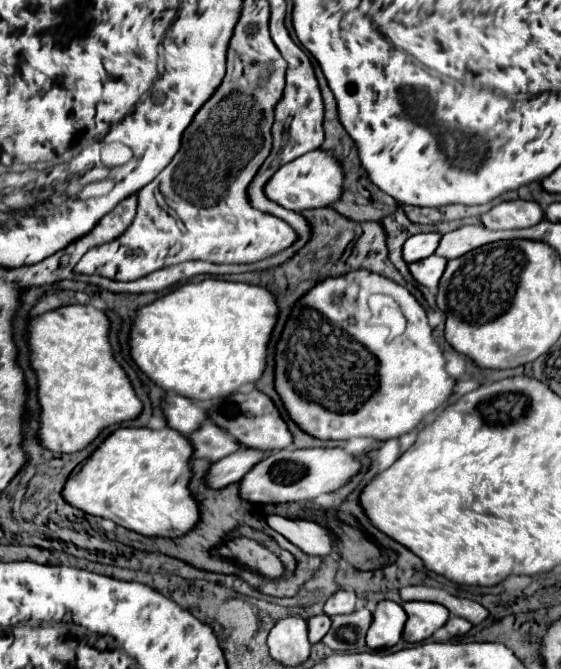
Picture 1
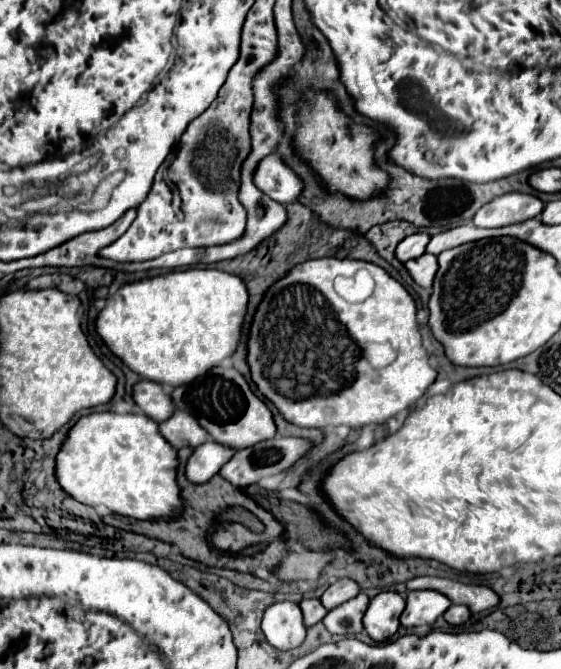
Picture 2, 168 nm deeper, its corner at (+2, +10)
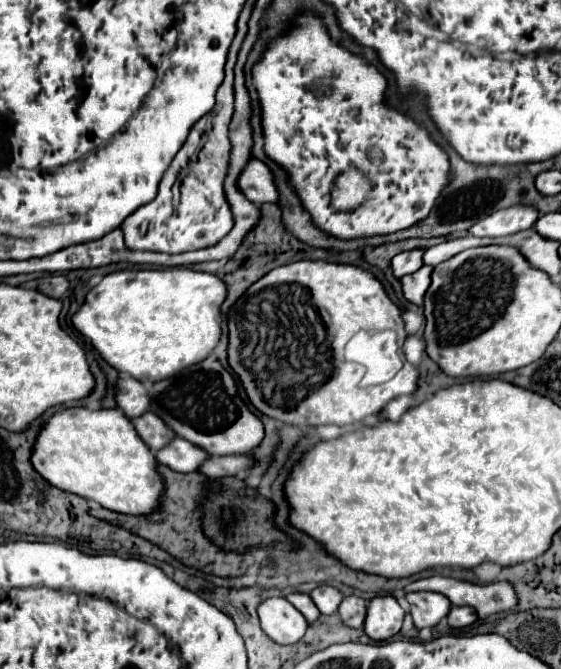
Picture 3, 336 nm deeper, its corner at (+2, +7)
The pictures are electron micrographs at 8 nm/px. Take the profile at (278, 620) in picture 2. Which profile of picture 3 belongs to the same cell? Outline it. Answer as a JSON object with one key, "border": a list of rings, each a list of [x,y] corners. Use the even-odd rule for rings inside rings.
{"border":[[[284,597],[262,601],[258,607],[258,617],[262,623],[262,631],[278,645],[298,643],[308,629],[308,621],[304,619],[304,615]]]}

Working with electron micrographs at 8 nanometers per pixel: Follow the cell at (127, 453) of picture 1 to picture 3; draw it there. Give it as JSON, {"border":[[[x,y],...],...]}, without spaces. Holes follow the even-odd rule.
{"border":[[[72,407],[64,409],[62,413],[52,415],[32,451],[32,465],[34,469],[54,487],[62,491],[70,491],[78,497],[92,499],[100,503],[102,507],[124,513],[124,515],[150,515],[156,513],[160,507],[160,497],[164,493],[164,479],[158,473],[158,461],[154,461],[154,453],[142,445],[142,439],[134,433],[132,421],[120,411],[120,409],[100,409],[100,411],[90,411],[84,407]]]}

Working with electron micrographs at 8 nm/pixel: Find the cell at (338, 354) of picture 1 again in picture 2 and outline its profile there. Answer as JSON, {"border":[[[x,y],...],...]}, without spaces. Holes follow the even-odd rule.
{"border":[[[318,258],[294,266],[284,278],[274,282],[254,312],[246,342],[246,362],[252,382],[278,408],[284,420],[304,428],[330,428],[338,424],[360,428],[370,422],[382,424],[420,400],[426,388],[436,380],[436,370],[430,368],[428,352],[422,348],[414,298],[390,278],[386,270],[362,260]],[[360,268],[370,270],[376,286],[370,298],[352,304],[336,294],[334,278],[352,276],[352,272]],[[382,340],[388,340],[398,350],[398,358],[386,370],[374,370],[364,358],[362,348],[366,342]]]}

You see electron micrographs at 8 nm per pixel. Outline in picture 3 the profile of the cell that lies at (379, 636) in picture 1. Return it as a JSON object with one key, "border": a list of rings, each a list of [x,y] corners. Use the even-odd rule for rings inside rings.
{"border":[[[374,597],[368,605],[368,615],[364,623],[364,631],[374,641],[386,641],[394,637],[404,623],[404,609],[396,601],[396,597]]]}

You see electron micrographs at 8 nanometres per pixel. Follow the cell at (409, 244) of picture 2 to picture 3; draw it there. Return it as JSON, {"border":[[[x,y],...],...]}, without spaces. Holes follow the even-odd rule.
{"border":[[[412,249],[412,251],[402,251],[392,259],[392,269],[396,277],[404,277],[408,273],[414,273],[418,267],[422,267],[422,253],[424,249]]]}

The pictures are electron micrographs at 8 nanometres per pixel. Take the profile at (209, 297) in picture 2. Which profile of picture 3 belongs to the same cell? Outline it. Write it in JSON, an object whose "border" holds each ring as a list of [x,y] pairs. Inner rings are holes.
{"border":[[[192,269],[118,271],[90,289],[72,323],[116,371],[132,375],[148,389],[151,407],[154,381],[174,377],[216,349],[222,337],[220,305],[224,301],[226,285],[210,273]]]}

